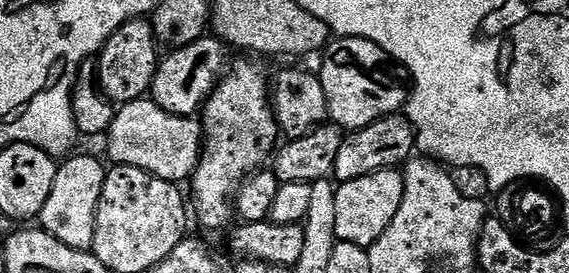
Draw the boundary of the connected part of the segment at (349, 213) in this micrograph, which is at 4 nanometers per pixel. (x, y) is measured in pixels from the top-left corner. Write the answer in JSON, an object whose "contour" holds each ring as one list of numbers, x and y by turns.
{"contour":[[399,169,373,171,373,175,361,175,361,179,342,182,335,191,336,241,357,243,357,247,370,250,372,245,384,240,404,195,405,183]]}

